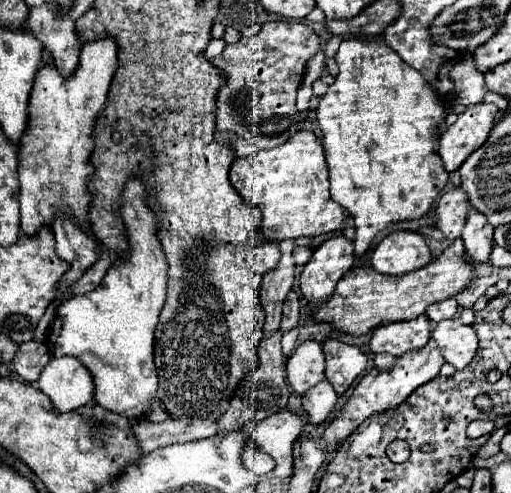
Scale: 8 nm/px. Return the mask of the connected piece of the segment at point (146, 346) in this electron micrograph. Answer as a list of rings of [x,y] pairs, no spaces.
[[[132,178],[124,186],[120,214],[128,234],[128,254],[114,260],[96,290],[68,298],[58,306],[46,342],[52,356],[72,354],[86,364],[94,378],[94,402],[136,420],[148,410],[148,400],[158,390],[152,348],[158,314],[166,300],[168,264],[156,234],[156,214],[148,210],[146,190],[140,178]]]

